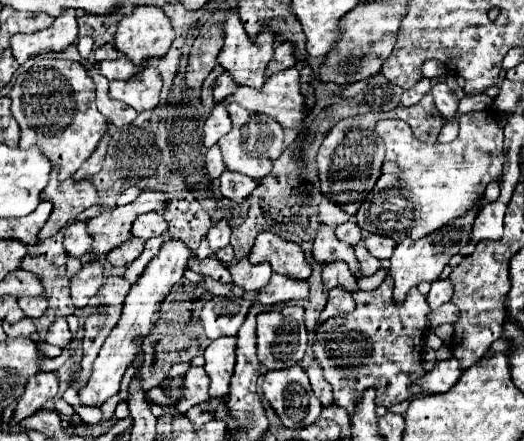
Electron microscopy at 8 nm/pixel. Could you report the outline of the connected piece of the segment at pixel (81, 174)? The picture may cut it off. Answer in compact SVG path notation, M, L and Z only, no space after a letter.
M109 133L105 135L105 139L101 139L97 151L77 169L77 173L73 175L73 181L83 181L95 173L101 171L101 165L103 165L103 159L105 159L105 153L107 153L107 143L109 143Z

